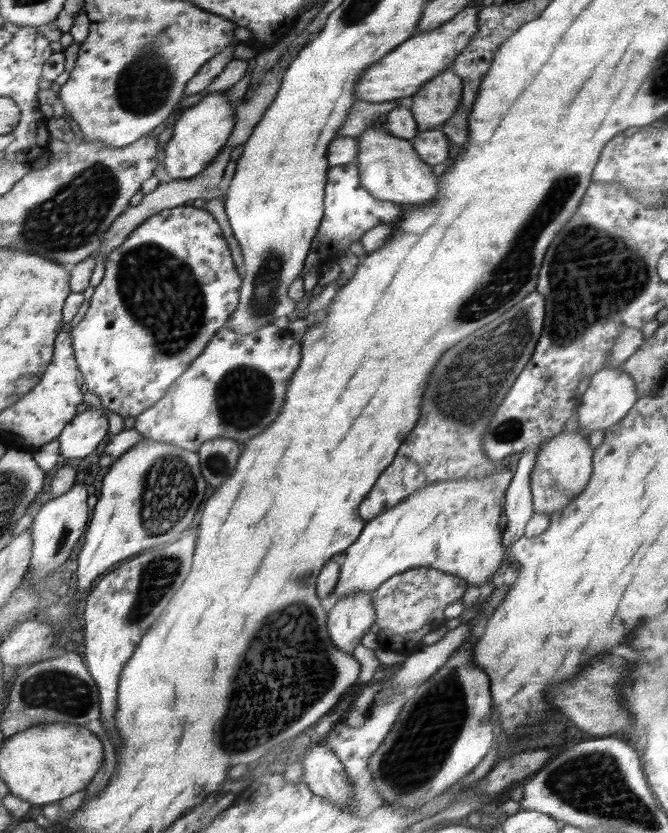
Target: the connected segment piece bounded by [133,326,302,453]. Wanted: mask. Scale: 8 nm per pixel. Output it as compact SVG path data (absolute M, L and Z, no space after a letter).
M226 326L215 336L216 338L211 338L203 354L195 358L183 376L170 386L166 396L136 417L133 428L140 434L196 453L200 446L213 438L232 438L241 446L254 436L262 434L276 420L284 406L284 396L291 384L290 378L293 378L298 364L301 364L300 342L290 336L268 340L264 330L240 334Z

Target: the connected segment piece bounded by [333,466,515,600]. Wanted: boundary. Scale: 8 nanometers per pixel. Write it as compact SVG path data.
M501 466L500 473L492 473L482 480L434 482L434 485L424 487L408 499L401 500L394 508L381 512L379 516L366 522L363 533L360 533L355 544L345 550L346 558L340 567L333 595L340 600L352 593L369 594L391 577L419 566L434 567L459 576L470 586L486 588L487 584L492 584L495 580L494 574L502 566L502 558L505 558L503 534L502 530L498 530L498 522L502 521L502 498L504 492L507 492L506 488L511 485L512 476L515 473L510 468Z

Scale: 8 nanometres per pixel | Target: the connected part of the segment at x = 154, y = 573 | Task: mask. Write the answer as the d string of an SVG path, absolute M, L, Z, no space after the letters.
M190 532L163 549L143 551L128 558L100 578L92 593L88 594L84 612L85 636L82 644L86 652L82 655L99 687L101 719L110 742L114 743L116 748L122 744L115 723L120 673L136 650L140 638L152 624L155 624L168 600L174 596L174 592L180 588L186 574L190 572L194 544L196 534Z

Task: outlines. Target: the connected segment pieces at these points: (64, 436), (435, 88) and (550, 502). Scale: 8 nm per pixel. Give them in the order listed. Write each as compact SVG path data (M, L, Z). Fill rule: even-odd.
M88 406L86 411L73 418L56 439L59 454L64 462L77 462L94 452L108 436L109 420L104 407Z
M449 66L423 85L412 100L411 110L421 133L441 128L459 109L463 100L463 79Z
M563 429L540 445L541 452L536 457L531 474L531 494L534 496L534 511L551 515L557 510L567 508L573 500L582 494L592 476L592 449L588 435L577 429L568 433Z

